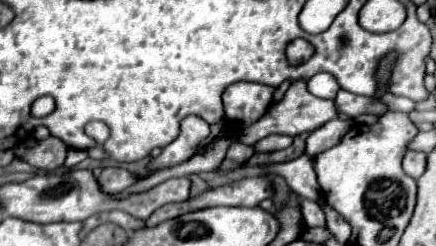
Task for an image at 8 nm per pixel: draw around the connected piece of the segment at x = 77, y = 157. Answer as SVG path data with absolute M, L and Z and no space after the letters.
M68 149L68 157L66 157L66 161L64 161L64 169L66 169L66 171L74 169L74 165L78 165L80 161L84 161L86 157L88 157L88 153L86 153L86 151L78 151L78 149Z

